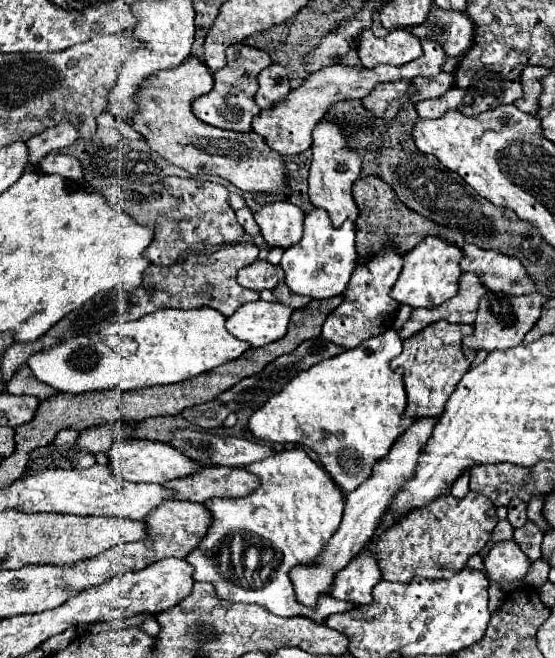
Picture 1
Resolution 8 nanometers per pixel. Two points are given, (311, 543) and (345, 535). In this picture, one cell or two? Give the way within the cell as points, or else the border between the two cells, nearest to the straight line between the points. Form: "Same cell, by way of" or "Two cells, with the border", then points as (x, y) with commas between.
Two cells, with the border (296, 566), (312, 563), (316, 560), (317, 555), (321, 554), (323, 547), (333, 537), (335, 531), (339, 529), (344, 508)

